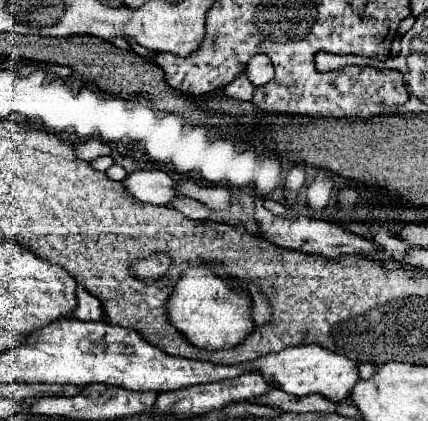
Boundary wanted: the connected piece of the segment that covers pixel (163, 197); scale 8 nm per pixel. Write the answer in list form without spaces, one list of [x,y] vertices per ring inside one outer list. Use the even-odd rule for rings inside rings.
[[[162,170],[130,172],[122,180],[122,184],[134,198],[138,198],[140,202],[148,202],[148,204],[164,204],[166,206],[174,196],[178,196],[174,192],[172,178]]]

